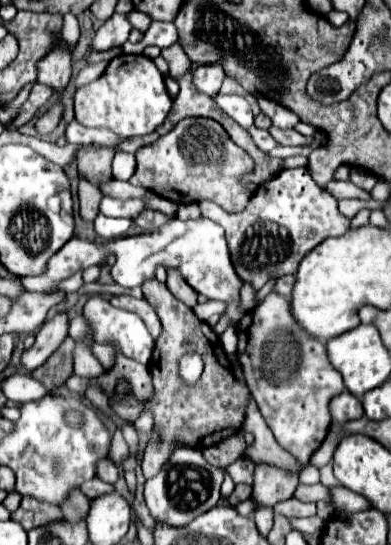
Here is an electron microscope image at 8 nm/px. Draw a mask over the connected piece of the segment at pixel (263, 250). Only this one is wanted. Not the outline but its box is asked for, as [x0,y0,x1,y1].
[201,167,349,289]

